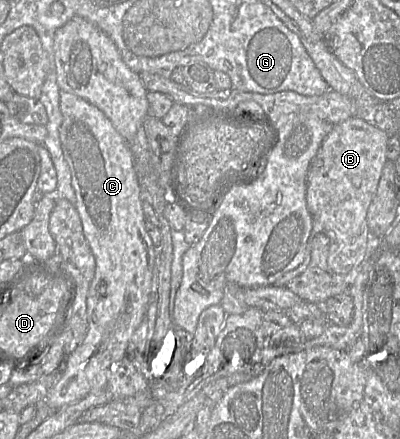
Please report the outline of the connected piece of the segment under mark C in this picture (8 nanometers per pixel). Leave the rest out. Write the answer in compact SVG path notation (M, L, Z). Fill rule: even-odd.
M60 90L60 109L63 116L59 129L61 147L71 172L75 207L81 219L84 236L95 258L95 274L87 294L86 337L71 353L65 369L45 398L52 411L75 403L89 393L105 390L112 364L126 356L128 343L146 315L156 259L155 246L144 227L142 189L128 142L100 109L83 98Z

